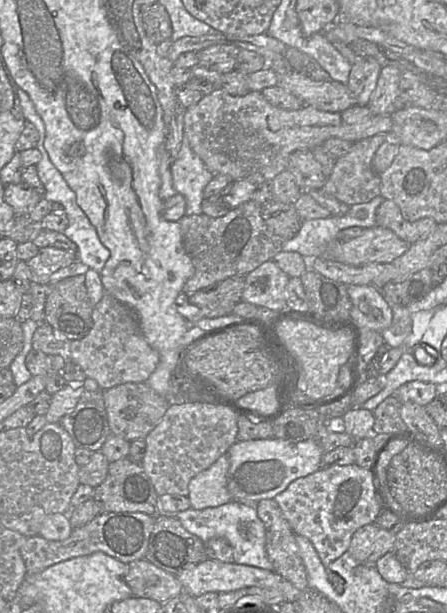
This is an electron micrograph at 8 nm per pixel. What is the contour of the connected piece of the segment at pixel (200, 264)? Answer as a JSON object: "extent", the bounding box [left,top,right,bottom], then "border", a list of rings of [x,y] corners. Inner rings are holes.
{"extent":[180,200,283,297],"border":[[[249,200],[230,209],[224,216],[183,216],[180,224],[183,247],[194,266],[194,274],[186,281],[182,292],[188,297],[232,276],[246,276],[281,251],[283,241],[273,234],[261,215],[262,205]]]}

